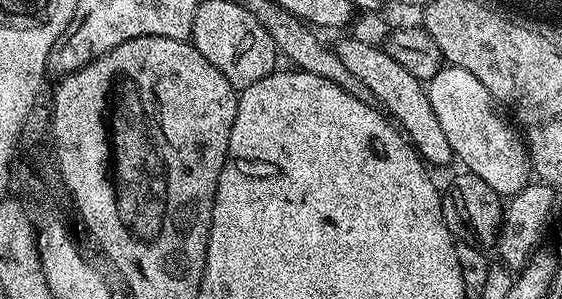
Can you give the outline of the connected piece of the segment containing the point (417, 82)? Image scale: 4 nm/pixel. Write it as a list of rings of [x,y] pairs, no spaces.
[[[346,38],[335,44],[337,56],[359,78],[359,82],[366,84],[375,93],[378,105],[392,116],[403,129],[410,144],[416,148],[426,165],[454,163],[455,157],[451,150],[451,142],[447,142],[447,134],[443,134],[443,126],[435,118],[435,110],[431,110],[431,102],[426,85],[411,70],[403,70],[395,58],[384,47],[367,40]]]

